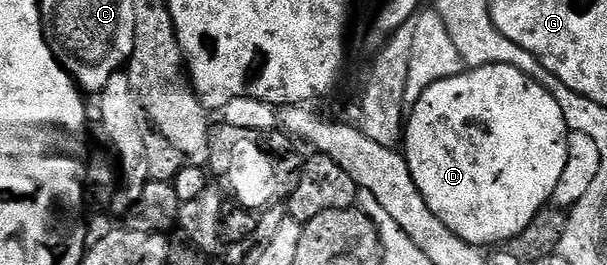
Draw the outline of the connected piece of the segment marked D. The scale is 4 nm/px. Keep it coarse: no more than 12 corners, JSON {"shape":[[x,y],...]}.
{"shape":[[515,67],[423,91],[403,156],[468,245],[507,243],[563,175],[559,103]]}

